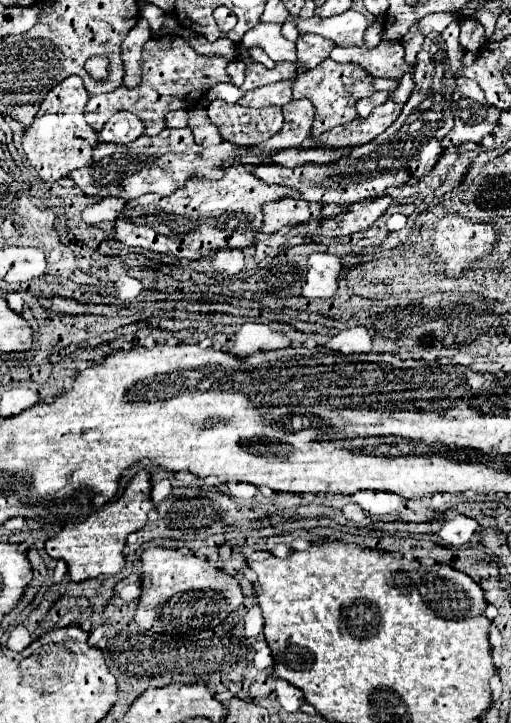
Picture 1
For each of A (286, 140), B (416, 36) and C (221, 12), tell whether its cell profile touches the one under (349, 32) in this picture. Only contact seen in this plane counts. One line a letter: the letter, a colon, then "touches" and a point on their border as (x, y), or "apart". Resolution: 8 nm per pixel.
A: apart
B: apart
C: apart

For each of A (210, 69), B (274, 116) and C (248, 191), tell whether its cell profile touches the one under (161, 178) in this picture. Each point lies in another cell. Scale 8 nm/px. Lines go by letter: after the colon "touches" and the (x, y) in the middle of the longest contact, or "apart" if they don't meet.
A: touches (156, 133)
B: touches (238, 145)
C: touches (185, 183)

